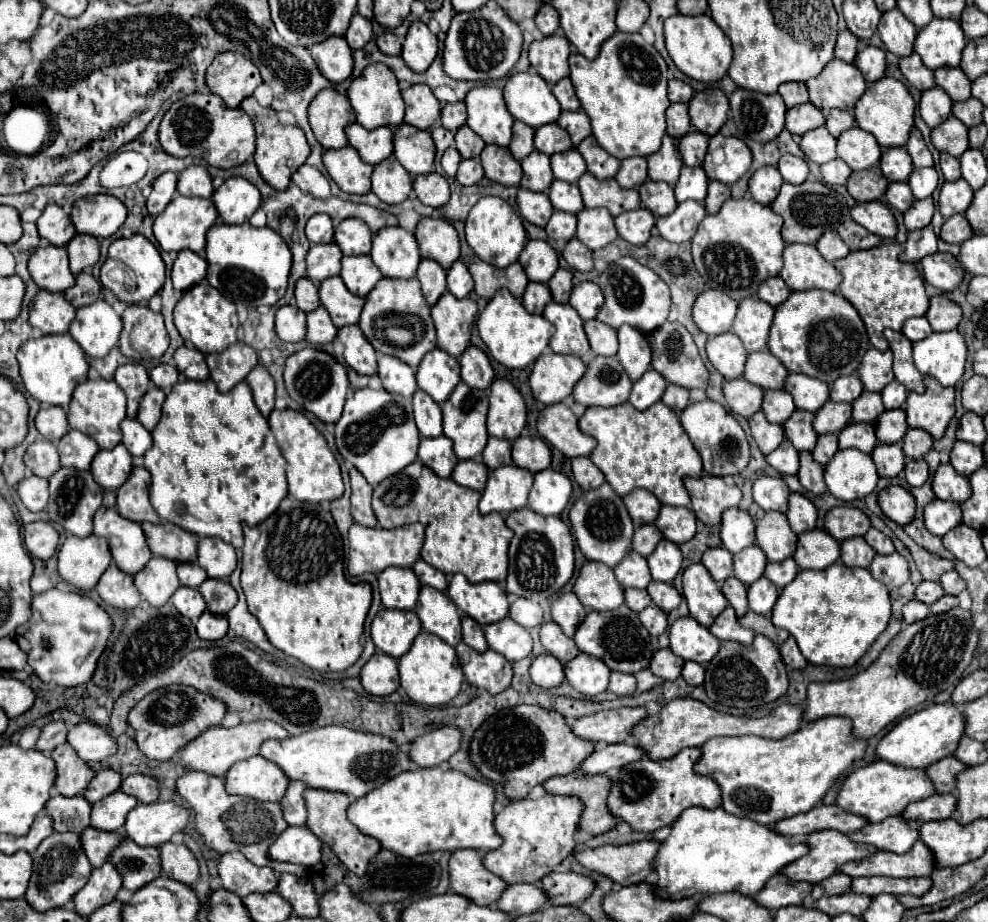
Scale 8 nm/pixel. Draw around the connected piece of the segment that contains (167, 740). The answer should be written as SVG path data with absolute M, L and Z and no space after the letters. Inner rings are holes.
M169 685L163 689L155 689L145 699L141 699L129 711L127 723L133 729L133 739L137 741L139 751L145 757L157 759L157 761L169 761L179 753L181 747L185 747L191 739L195 739L207 727L221 723L225 711L227 711L225 703L219 699L203 695L193 687Z

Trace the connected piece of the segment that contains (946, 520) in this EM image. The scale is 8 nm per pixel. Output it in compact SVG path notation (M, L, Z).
M935 499L925 507L925 527L933 533L943 537L951 529L955 529L961 523L961 509L953 501L941 501Z

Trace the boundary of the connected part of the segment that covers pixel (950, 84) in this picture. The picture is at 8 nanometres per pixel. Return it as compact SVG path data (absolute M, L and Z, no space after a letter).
M941 67L935 71L935 81L953 101L965 101L971 97L971 81L959 67Z

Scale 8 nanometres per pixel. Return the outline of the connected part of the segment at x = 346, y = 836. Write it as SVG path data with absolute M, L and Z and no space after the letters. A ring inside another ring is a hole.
M307 789L305 791L305 805L307 805L307 829L321 841L331 847L331 851L337 855L337 859L355 875L363 875L367 863L371 857L375 857L381 849L377 839L363 835L355 825L349 823L345 811L351 799L345 793L333 793L323 789Z

